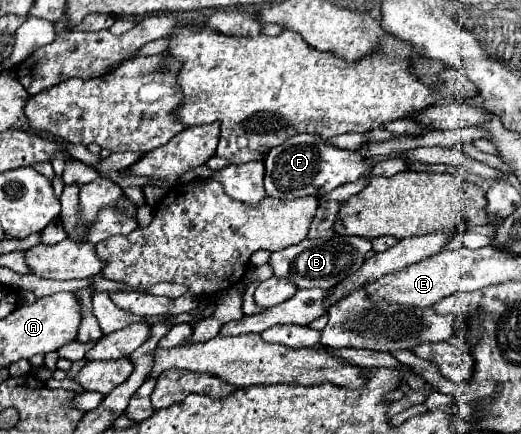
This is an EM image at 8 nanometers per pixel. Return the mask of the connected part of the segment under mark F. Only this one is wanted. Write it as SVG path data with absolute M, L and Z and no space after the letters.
M295 135L285 143L273 147L265 159L265 191L269 197L277 199L295 199L305 195L325 195L339 185L353 183L371 173L373 165L359 153L343 151L319 135Z

